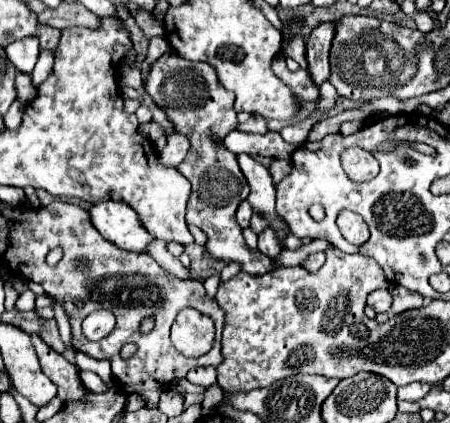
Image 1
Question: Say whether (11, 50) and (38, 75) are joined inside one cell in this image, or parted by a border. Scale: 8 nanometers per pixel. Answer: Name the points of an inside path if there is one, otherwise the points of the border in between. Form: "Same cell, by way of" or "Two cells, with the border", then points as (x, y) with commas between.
Two cells, with the border (30, 75), (33, 72), (34, 66), (37, 64), (40, 52), (42, 50)

